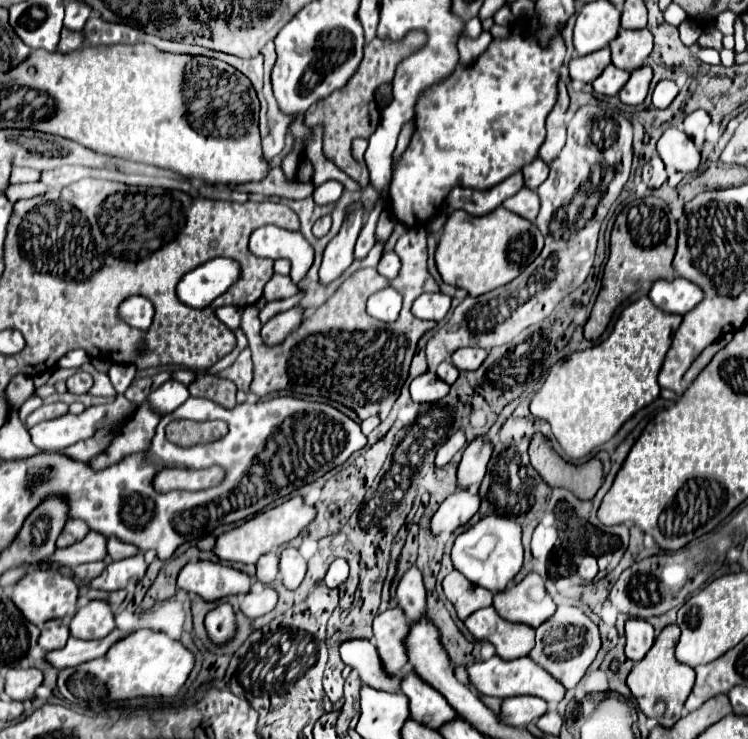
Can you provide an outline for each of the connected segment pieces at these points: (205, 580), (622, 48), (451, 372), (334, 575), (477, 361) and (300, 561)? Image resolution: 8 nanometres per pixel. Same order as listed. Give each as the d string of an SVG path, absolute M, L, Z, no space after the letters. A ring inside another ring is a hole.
M213 562L187 564L177 576L177 588L201 596L205 602L217 602L225 596L247 594L251 578L231 566Z
M647 28L643 30L619 30L619 36L609 44L611 60L617 68L633 72L645 66L647 56L653 50L653 36Z
M441 362L439 368L437 368L437 374L439 374L439 378L445 380L447 384L453 384L453 382L457 380L457 376L459 376L459 370L457 370L451 362Z
M337 558L329 566L329 572L325 576L325 584L327 584L327 588L337 588L337 586L341 586L347 580L347 576L349 576L349 564L347 564L347 560Z
M459 348L453 354L451 362L459 370L477 370L485 358L487 358L487 350L483 350L483 348Z
M285 548L281 552L281 562L279 562L279 572L283 576L283 584L289 590L299 588L299 584L305 578L307 572L307 560L299 554L297 548Z

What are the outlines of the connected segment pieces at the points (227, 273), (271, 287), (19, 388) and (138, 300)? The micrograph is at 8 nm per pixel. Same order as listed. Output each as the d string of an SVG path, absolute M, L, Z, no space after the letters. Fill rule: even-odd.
M213 258L187 272L177 284L177 296L191 308L205 310L211 302L227 292L241 276L241 268L231 258Z
M275 274L263 290L263 297L267 302L287 298L287 296L293 296L293 294L297 294L297 286L291 284L289 276L279 276L279 274Z
M15 374L7 386L7 398L9 398L9 404L11 408L21 408L21 404L33 396L35 392L35 386L33 386L33 380L25 374Z
M131 296L119 307L119 316L129 325L147 332L147 328L152 324L154 308L147 298Z

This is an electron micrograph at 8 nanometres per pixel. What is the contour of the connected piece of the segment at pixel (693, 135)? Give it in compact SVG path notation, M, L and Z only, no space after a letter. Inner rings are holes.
M695 110L685 118L685 132L695 142L695 146L701 150L705 142L705 130L711 124L711 116L705 110Z

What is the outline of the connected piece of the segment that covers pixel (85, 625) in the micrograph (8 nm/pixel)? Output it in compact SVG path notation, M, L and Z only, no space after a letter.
M91 600L71 620L71 636L81 640L97 640L105 638L113 628L113 612L111 606L103 600Z

